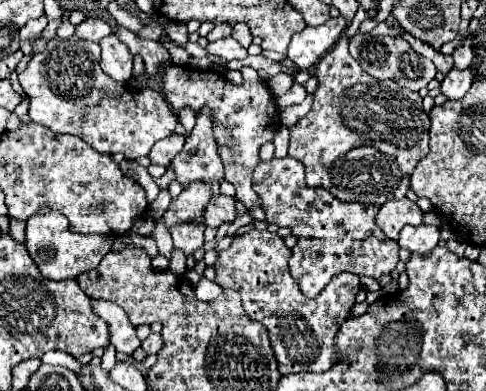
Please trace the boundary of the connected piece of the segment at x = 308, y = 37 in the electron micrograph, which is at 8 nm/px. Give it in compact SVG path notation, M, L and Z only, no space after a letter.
M342 16L330 18L316 28L304 28L302 32L292 36L292 42L288 46L288 58L292 58L300 70L312 68L322 58L322 54L326 54L338 42L344 28L346 20Z

